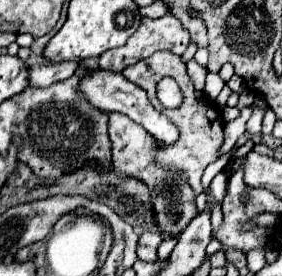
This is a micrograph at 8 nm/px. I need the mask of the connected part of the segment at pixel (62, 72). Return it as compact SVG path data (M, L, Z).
M62 61L62 63L40 63L30 67L30 85L46 87L54 81L64 81L74 75L80 67L78 61Z

